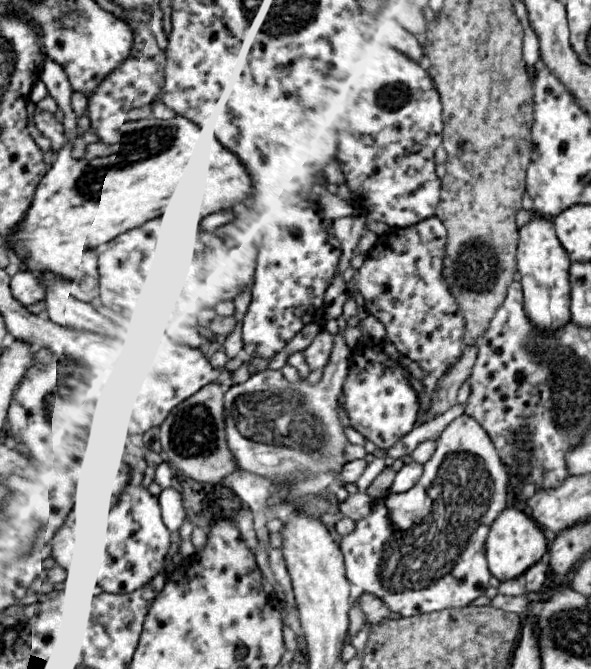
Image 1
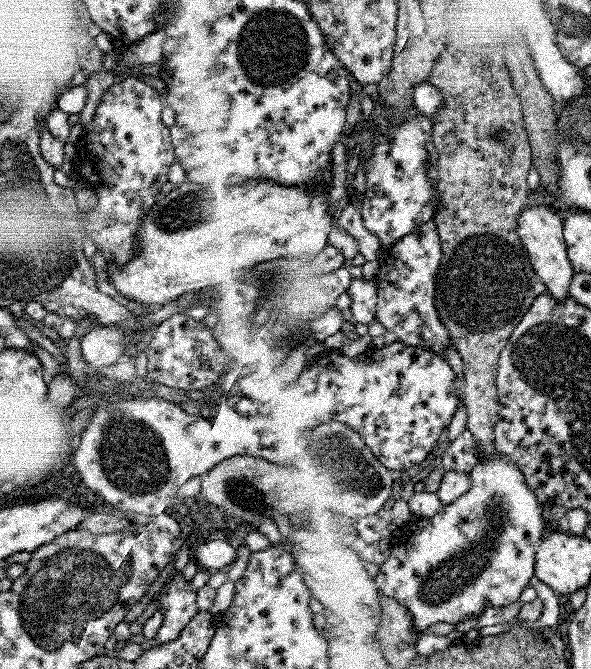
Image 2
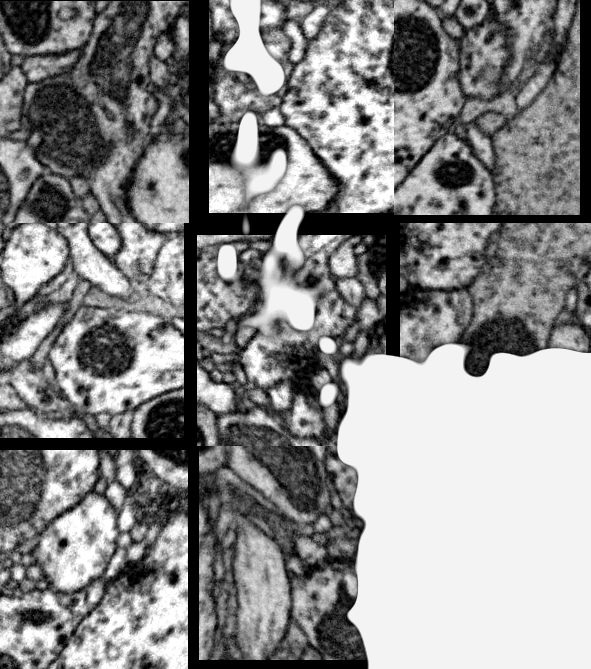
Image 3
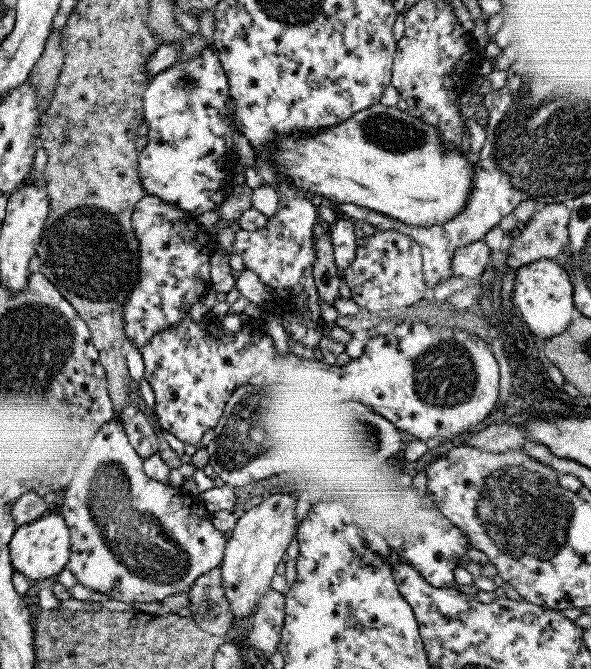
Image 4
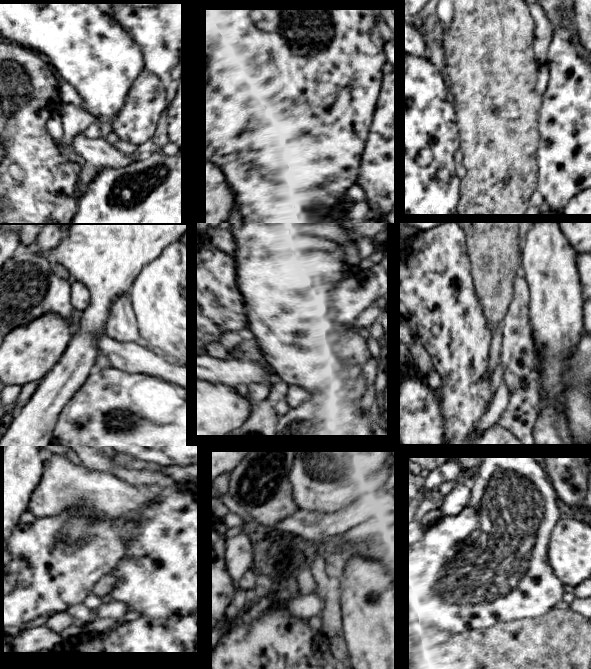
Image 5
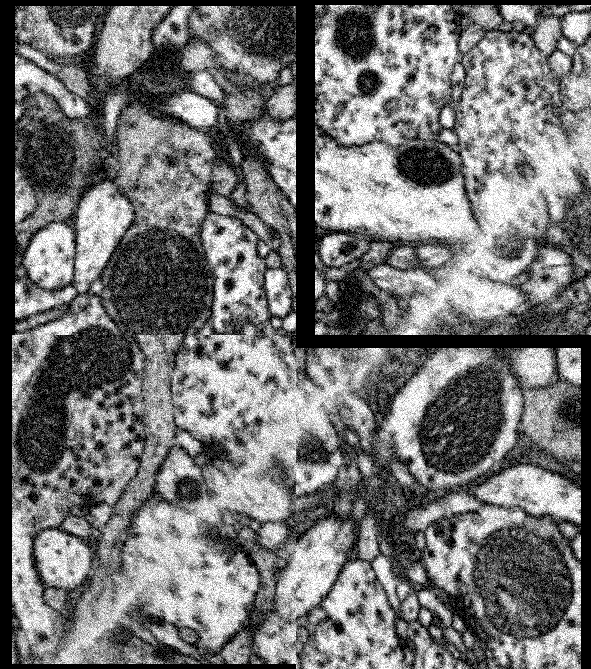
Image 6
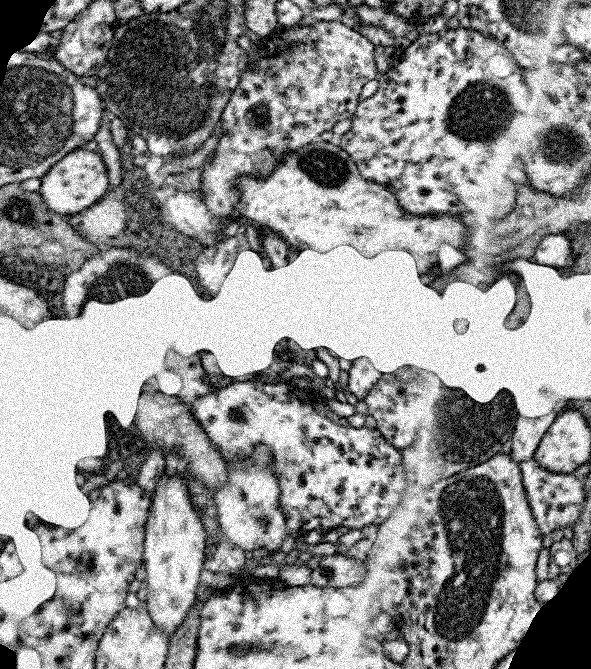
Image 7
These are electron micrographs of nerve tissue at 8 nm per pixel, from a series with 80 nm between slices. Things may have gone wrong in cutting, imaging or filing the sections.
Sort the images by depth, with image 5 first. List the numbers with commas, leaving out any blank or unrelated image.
5, 1, 3, 4, 2, 7, 6

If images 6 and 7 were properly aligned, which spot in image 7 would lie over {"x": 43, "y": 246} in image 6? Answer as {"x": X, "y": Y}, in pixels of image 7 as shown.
{"x": 574, "y": 441}

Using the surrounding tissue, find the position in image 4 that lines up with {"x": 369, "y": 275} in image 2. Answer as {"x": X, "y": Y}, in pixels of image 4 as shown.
{"x": 215, "y": 240}

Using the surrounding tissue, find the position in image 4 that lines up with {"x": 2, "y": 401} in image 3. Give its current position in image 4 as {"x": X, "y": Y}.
{"x": 539, "y": 455}

